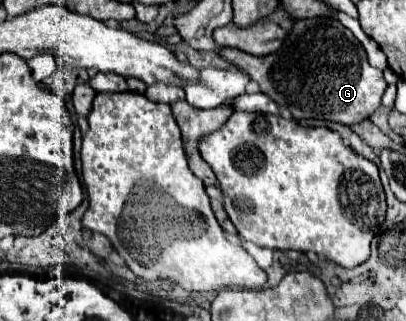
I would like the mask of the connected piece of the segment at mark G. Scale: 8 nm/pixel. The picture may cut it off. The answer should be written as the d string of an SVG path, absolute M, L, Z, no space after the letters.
M332 16L294 20L280 50L264 58L234 48L224 48L222 58L242 68L254 82L258 82L264 94L286 108L296 120L320 118L352 126L370 118L380 108L382 94L388 86L382 70L368 64L362 44Z

